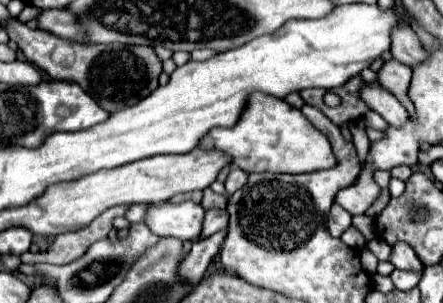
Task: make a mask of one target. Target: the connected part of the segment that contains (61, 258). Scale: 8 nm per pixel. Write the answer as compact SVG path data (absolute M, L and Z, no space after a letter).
M114 206L110 210L106 210L104 214L100 214L100 218L92 220L90 226L76 230L76 232L66 232L56 236L56 240L50 244L50 248L46 252L24 252L20 256L22 262L26 264L38 264L38 262L48 262L48 264L70 264L74 260L78 260L92 242L106 238L108 232L112 230L112 220L116 216L124 216L124 212L128 210L128 206Z

